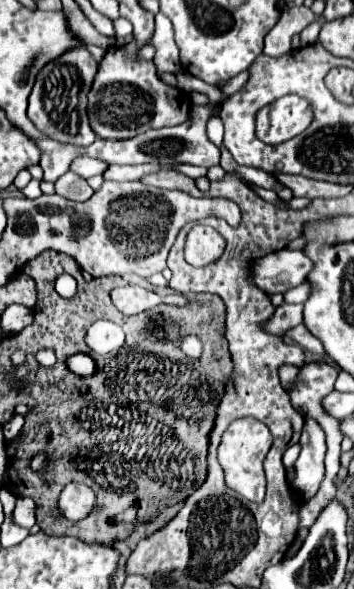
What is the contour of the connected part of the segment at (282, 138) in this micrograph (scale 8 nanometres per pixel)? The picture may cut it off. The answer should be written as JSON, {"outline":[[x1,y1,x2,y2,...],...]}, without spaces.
{"outline":[[287,94,259,110,255,120,257,138,265,144,281,144,307,130,311,120,311,102,297,94]]}

